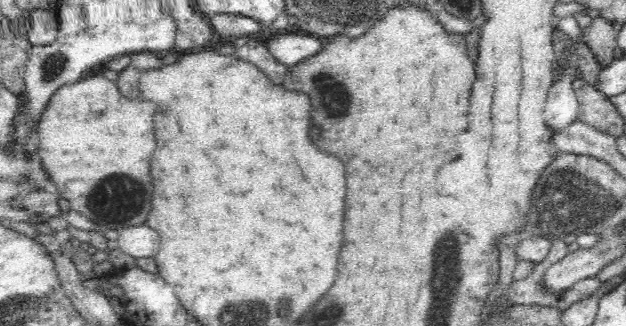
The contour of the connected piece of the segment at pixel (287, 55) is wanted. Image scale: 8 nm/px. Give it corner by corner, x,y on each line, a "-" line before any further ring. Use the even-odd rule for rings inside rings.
292,30
287,32
291,32
291,34
275,36
266,44
271,56
287,67
293,66
324,49
323,40
315,35
307,35
303,32
293,34
295,31

